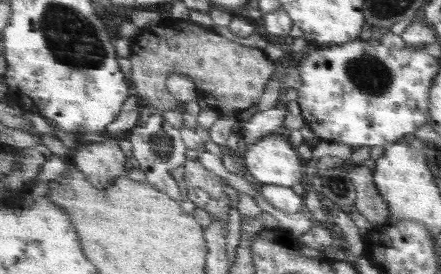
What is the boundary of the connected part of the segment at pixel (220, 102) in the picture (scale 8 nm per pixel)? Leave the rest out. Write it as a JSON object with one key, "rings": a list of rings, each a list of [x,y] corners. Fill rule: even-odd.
{"rings":[[[168,17],[157,28],[142,30],[138,37],[140,41],[134,41],[136,51],[132,51],[134,55],[131,59],[133,90],[144,104],[159,109],[163,114],[182,106],[176,96],[170,95],[167,81],[172,74],[189,75],[198,86],[200,99],[222,115],[234,115],[238,113],[238,109],[248,109],[248,105],[258,103],[266,83],[278,69],[278,63],[268,61],[262,50],[252,49],[250,46],[250,61],[244,49],[242,63],[244,45],[238,45],[236,41],[215,33],[212,28],[203,27],[190,20]],[[242,65],[250,67],[250,73],[240,73],[246,69]]]}

